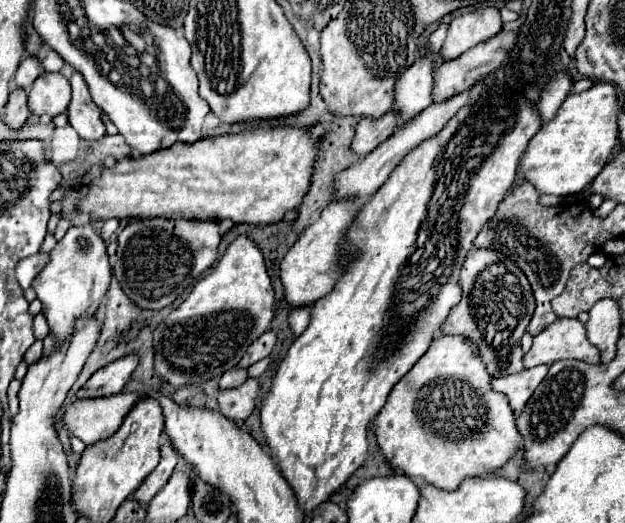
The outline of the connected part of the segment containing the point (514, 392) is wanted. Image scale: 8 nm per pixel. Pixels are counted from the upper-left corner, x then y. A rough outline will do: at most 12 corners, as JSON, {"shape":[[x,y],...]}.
{"shape":[[548,366],[528,368],[512,376],[492,378],[496,392],[508,396],[518,416]]}

